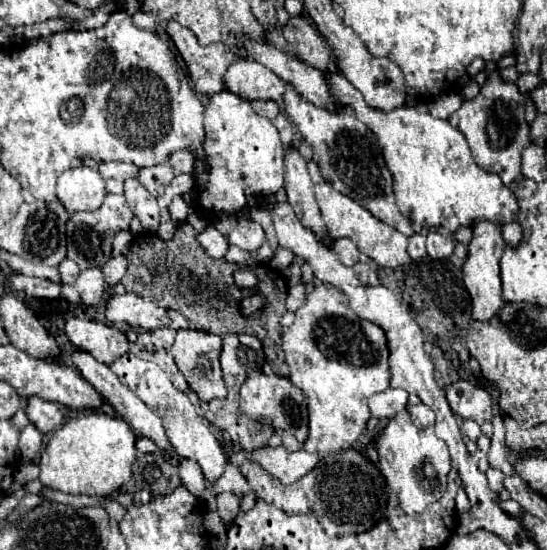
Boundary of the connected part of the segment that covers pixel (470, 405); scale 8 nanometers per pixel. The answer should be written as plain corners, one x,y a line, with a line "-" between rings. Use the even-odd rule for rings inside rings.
459,379
445,387
445,399
451,411
461,419
471,419
479,425
491,421
491,395
481,385

